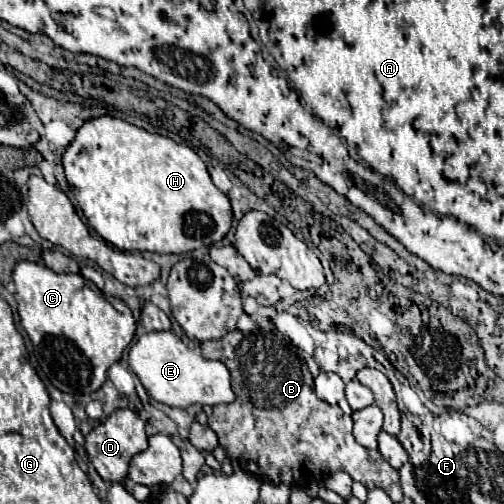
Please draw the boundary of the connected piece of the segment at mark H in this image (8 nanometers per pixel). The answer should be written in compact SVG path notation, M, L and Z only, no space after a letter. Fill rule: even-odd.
M99 116L87 120L75 134L75 140L63 154L67 182L75 188L89 226L109 244L119 250L183 254L201 246L219 242L231 228L229 198L211 182L205 162L185 144L177 144L167 136L151 134L121 118Z

